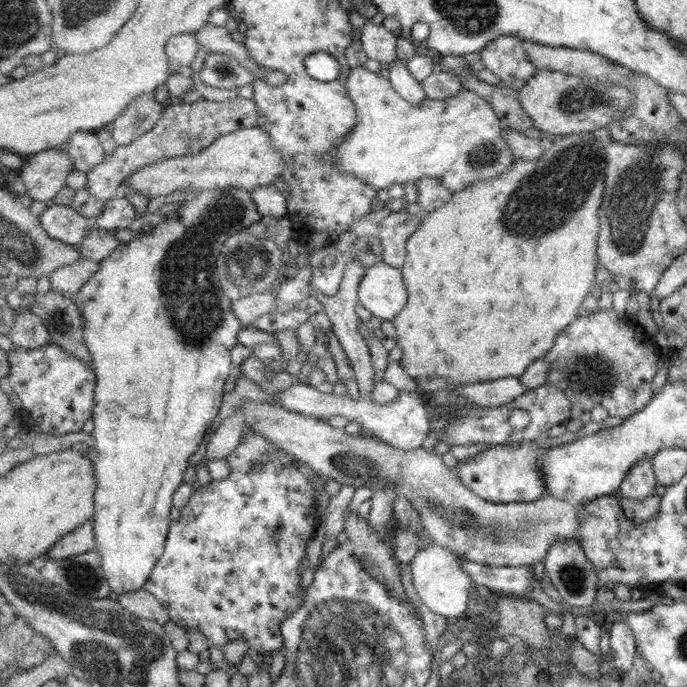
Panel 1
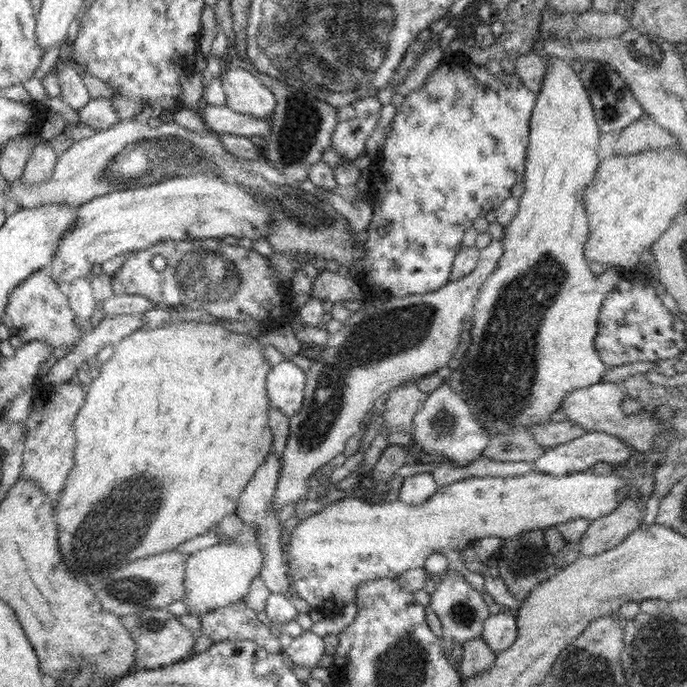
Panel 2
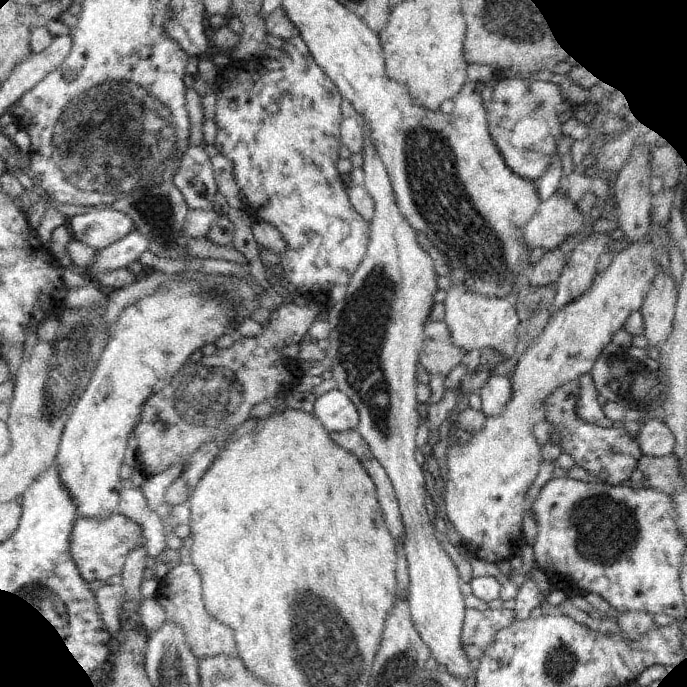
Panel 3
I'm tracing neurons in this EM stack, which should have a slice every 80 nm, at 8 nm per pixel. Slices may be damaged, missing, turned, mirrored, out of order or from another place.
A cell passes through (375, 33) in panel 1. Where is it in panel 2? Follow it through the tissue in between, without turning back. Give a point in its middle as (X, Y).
(307, 649)

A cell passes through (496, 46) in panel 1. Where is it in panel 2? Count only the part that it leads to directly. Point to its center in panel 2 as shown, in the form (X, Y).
(161, 641)

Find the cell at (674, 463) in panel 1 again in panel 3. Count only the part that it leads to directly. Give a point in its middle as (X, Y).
(0, 521)

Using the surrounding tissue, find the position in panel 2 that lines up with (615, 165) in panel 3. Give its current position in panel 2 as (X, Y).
(668, 413)

